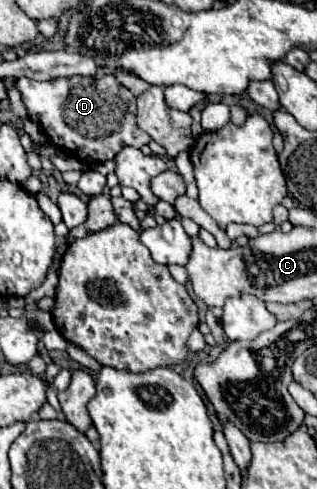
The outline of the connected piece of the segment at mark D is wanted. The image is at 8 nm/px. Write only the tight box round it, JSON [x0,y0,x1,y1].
[16,72,152,162]

